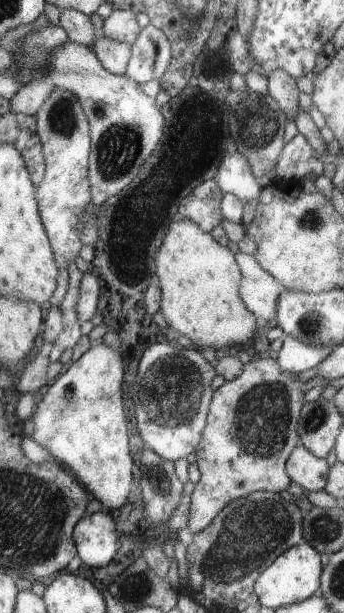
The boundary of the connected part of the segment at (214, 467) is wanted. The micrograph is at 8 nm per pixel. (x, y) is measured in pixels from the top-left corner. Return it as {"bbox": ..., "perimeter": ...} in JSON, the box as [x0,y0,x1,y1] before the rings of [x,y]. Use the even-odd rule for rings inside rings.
{"bbox":[187,352,305,535],"perimeter":[[[251,352],[250,360],[245,364],[243,373],[239,373],[237,379],[226,381],[213,392],[203,440],[198,452],[195,453],[197,457],[195,465],[198,466],[201,477],[192,493],[189,525],[187,525],[193,535],[201,533],[217,519],[219,512],[226,505],[238,498],[250,496],[255,492],[281,493],[291,485],[286,463],[301,440],[297,435],[297,421],[302,412],[305,383],[299,379],[298,374],[283,370],[272,353],[262,355]]]}

